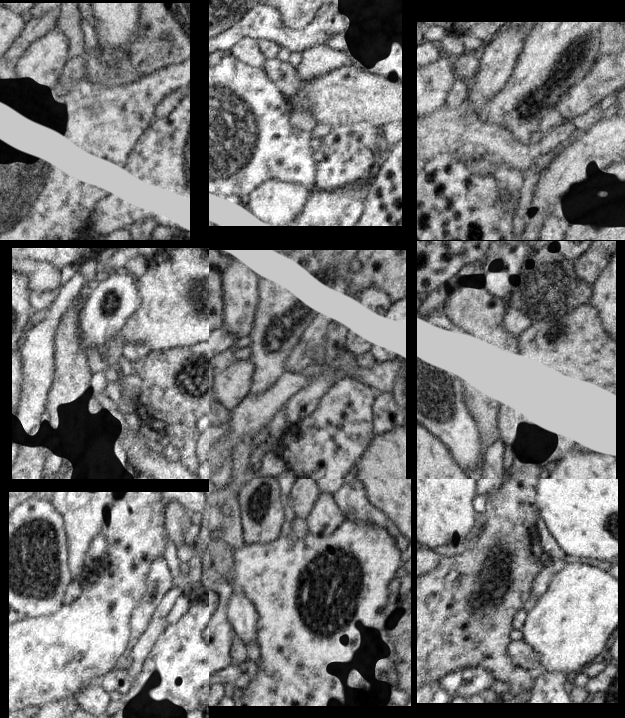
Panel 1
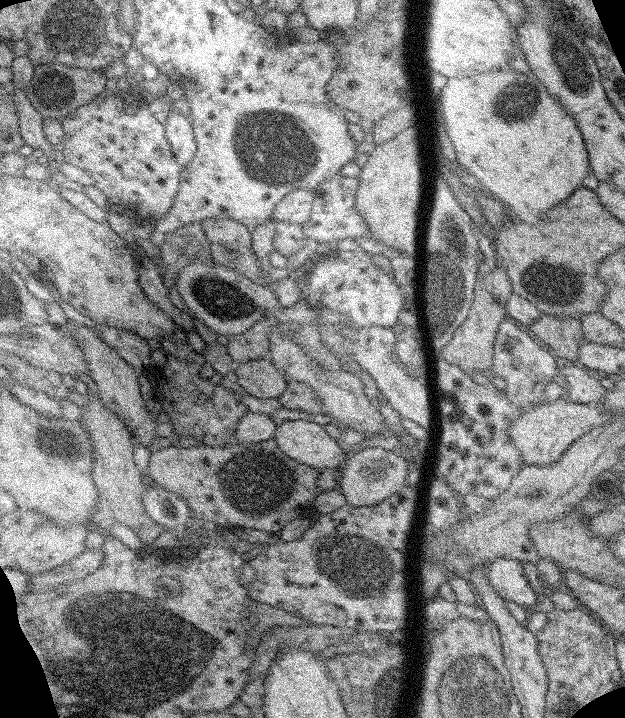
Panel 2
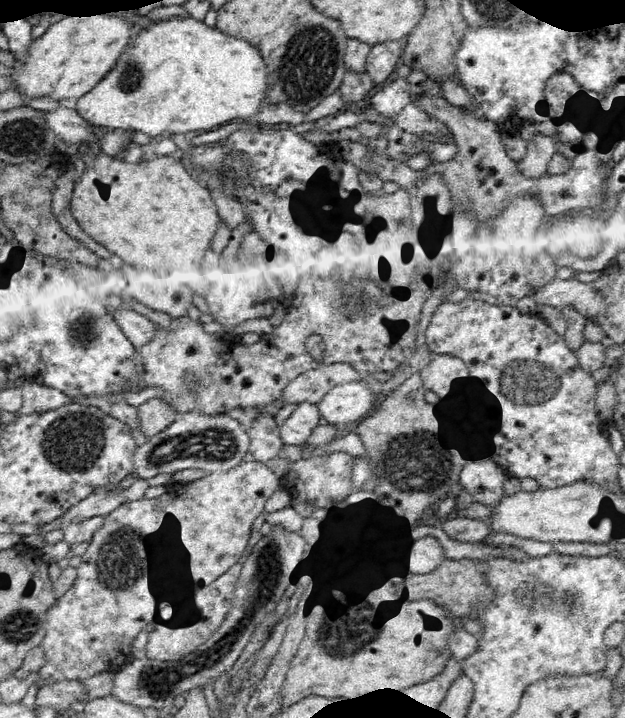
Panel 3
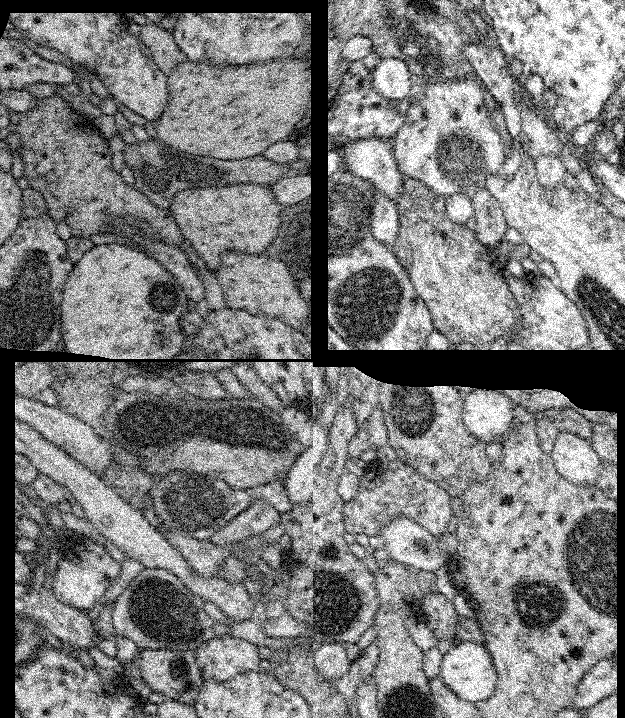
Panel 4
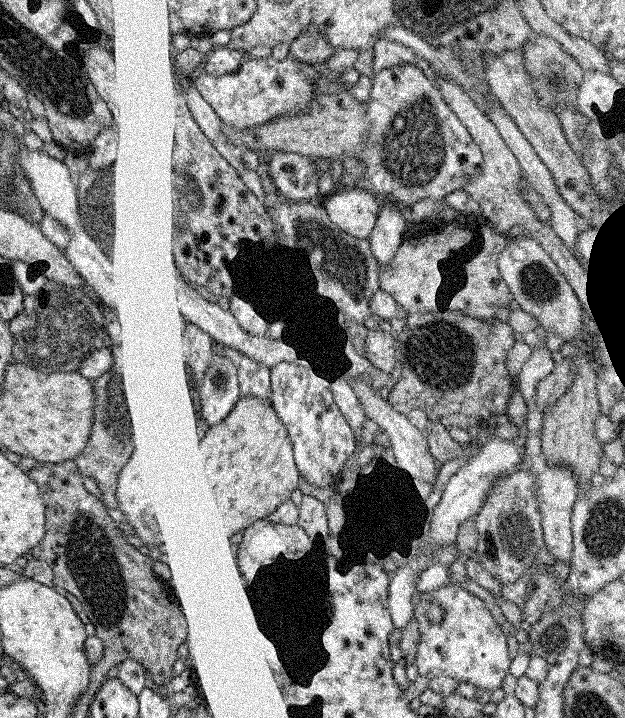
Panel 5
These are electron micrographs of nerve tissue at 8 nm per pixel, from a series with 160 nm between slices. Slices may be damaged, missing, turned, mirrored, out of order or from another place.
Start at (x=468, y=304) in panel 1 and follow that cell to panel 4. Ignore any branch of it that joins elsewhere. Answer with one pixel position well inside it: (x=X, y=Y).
(x=160, y=171)

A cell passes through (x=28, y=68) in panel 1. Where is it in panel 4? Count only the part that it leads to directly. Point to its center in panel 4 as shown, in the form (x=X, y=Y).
(x=576, y=458)

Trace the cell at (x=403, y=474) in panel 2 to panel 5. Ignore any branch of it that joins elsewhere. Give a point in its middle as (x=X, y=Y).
(x=353, y=211)

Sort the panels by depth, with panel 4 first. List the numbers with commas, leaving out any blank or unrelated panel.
4, 5, 1, 2, 3

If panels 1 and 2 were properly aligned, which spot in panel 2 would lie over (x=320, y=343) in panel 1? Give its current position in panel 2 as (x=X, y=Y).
(x=373, y=387)

